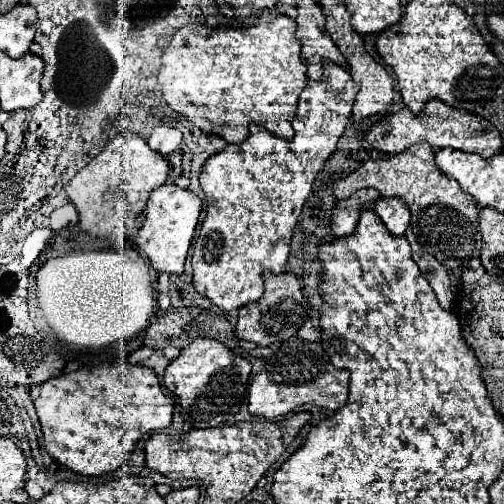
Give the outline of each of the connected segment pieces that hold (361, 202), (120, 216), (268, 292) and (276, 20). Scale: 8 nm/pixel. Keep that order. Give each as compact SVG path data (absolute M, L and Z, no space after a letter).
M365 188L355 192L349 200L337 202L333 208L333 218L331 218L331 230L335 238L345 238L351 236L357 228L361 210L367 204L373 204L379 200L379 192L375 192L373 188Z
M131 132L111 140L83 170L67 184L67 196L79 212L79 226L107 240L135 234L135 218L147 206L151 190L159 188L169 174L169 162L163 154L151 150L147 142Z
M263 274L265 280L265 292L257 302L249 302L239 310L239 322L235 328L235 334L243 340L251 340L257 346L269 346L273 342L281 342L291 338L309 318L309 300L301 292L301 284L295 274Z
M259 12L245 28L209 28L205 24L187 24L177 30L161 56L159 84L167 104L183 114L195 128L221 136L229 144L239 144L249 136L249 124L259 124L271 134L291 140L291 120L297 112L299 94L307 86L307 68L299 58L301 44L295 36L297 24L279 12Z

